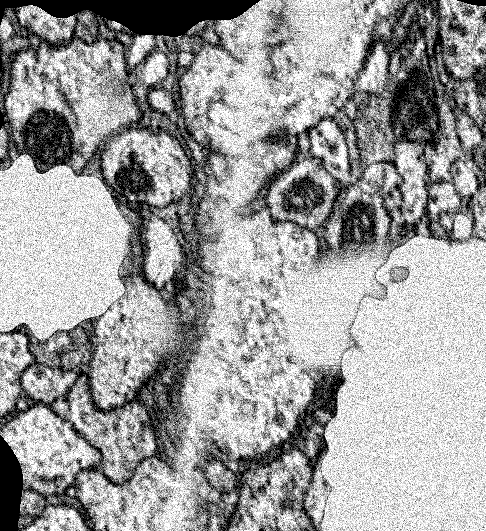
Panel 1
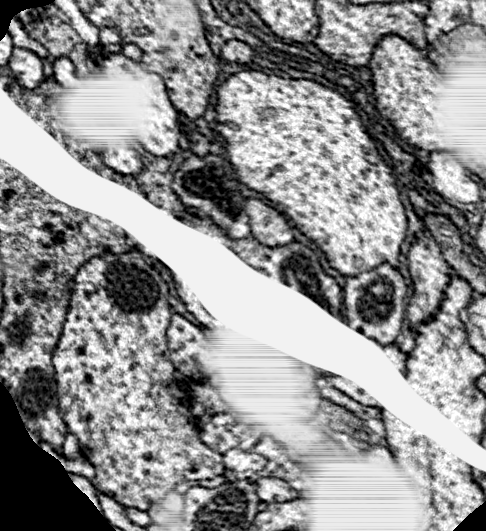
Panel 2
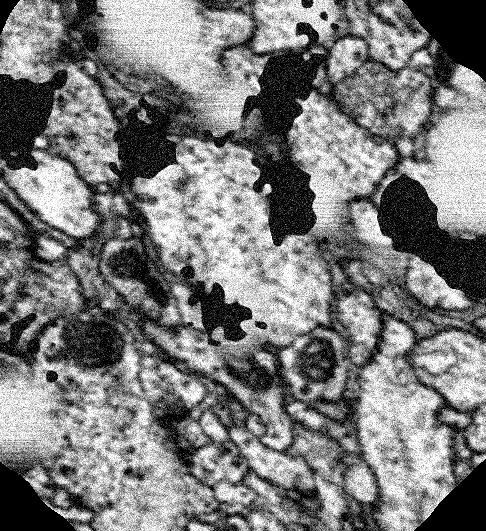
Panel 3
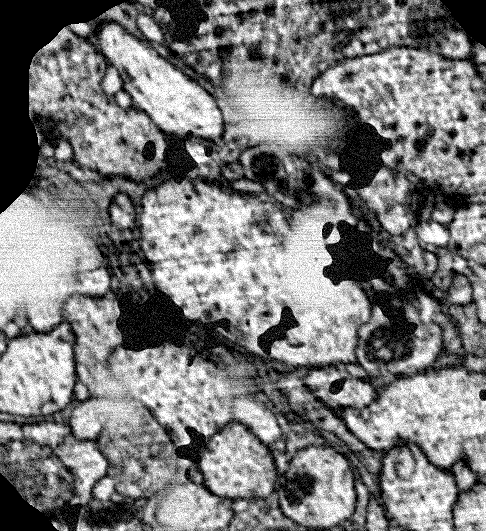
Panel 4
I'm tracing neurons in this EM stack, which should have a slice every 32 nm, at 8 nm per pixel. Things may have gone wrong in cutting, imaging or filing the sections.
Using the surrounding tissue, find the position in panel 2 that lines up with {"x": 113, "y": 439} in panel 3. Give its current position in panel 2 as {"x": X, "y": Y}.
{"x": 131, "y": 393}

